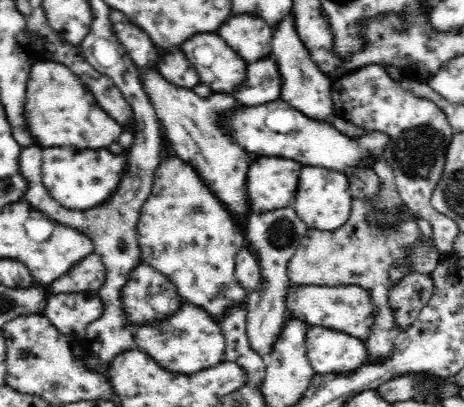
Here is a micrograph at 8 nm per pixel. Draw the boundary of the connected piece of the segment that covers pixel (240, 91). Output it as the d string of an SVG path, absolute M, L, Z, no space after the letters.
M272 56L247 64L246 79L230 95L246 107L263 105L280 99L281 79Z

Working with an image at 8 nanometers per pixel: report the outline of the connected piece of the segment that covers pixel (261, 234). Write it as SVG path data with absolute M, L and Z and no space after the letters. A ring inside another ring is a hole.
M353 198L350 216L346 220L344 226L332 231L310 229L309 226L300 220L293 207L279 208L273 211L263 213L252 213L246 219L248 223L244 226L247 245L251 247L256 254L258 264L261 268L262 288L256 289L247 296L247 306L249 308L247 314L247 335L251 348L260 357L270 356L274 350L275 340L284 330L284 324L289 319L287 312L287 304L285 304L287 290L292 285L315 285L315 286L360 286L362 289L368 290L371 302L373 303L375 314L373 315L373 324L368 338L365 340L368 352L374 358L388 359L394 347L394 341L397 331L392 310L389 306L389 286L390 279L388 276L388 268L392 266L394 260L398 258L411 258L404 246L410 246L420 237L421 232L418 225L414 221L404 221L398 223L395 227L381 228L372 227L366 220L366 214L372 210L370 203Z

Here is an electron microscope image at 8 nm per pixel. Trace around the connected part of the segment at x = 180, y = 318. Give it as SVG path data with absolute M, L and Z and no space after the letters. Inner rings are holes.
M186 302L168 320L158 320L146 326L136 327L134 333L140 350L172 372L194 374L227 362L226 341L219 320L214 319L208 311L204 311L204 308L191 303Z

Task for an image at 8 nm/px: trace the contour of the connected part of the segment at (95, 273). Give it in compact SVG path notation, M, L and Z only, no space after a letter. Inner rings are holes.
M90 252L68 272L62 274L50 284L50 292L53 293L74 293L89 290L97 291L102 287L105 278L104 263L101 256L95 252Z

